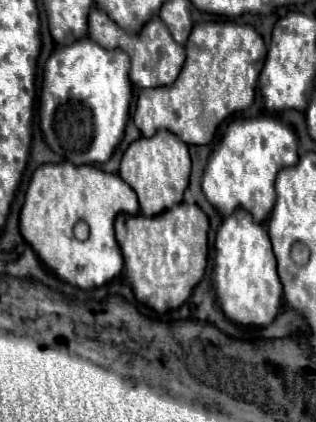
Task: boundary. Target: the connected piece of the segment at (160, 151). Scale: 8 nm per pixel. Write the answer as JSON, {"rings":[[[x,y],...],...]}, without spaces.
{"rings":[[[158,131],[154,137],[140,137],[124,151],[118,175],[128,183],[140,201],[140,211],[146,217],[158,215],[182,201],[190,175],[188,145],[170,131]]]}

